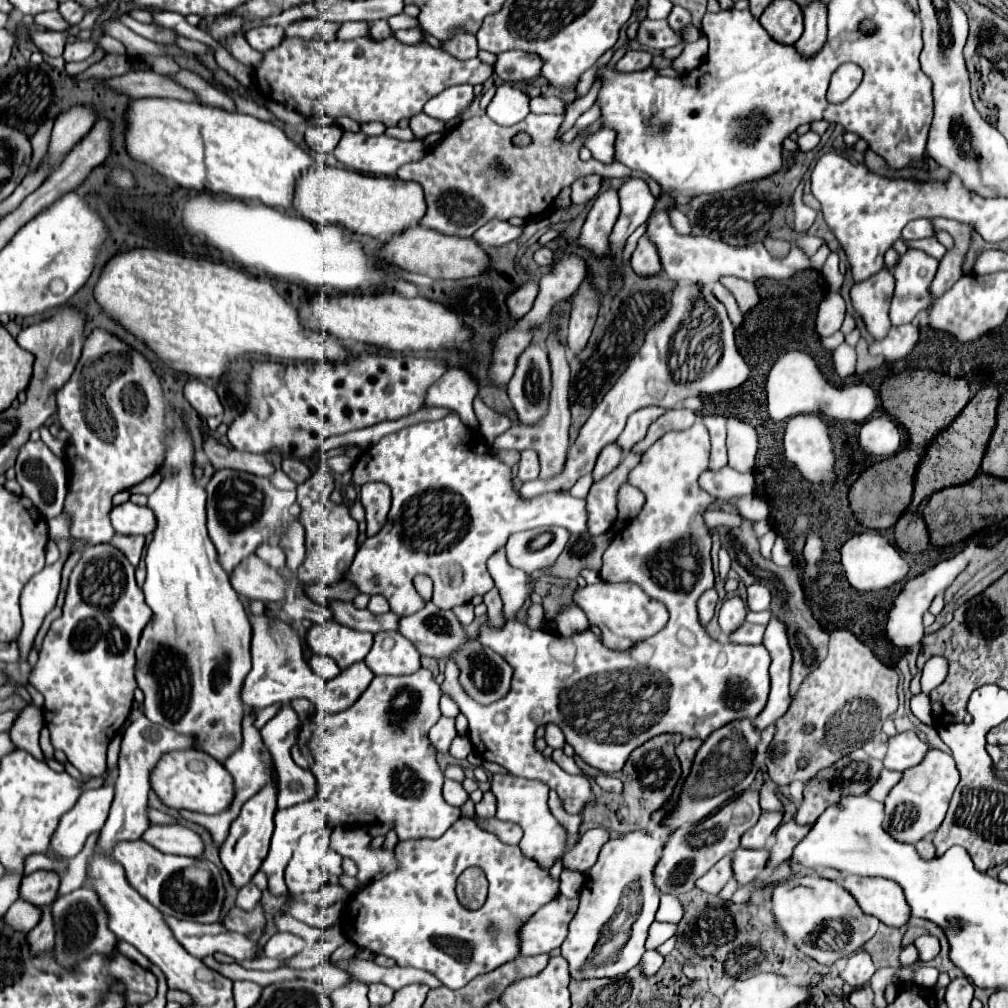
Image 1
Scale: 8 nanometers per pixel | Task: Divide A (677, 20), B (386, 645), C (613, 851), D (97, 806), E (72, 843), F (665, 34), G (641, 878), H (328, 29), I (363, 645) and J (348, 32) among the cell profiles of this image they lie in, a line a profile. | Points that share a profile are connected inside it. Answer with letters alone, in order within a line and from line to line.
A
B
C G
D E
F
H
I
J

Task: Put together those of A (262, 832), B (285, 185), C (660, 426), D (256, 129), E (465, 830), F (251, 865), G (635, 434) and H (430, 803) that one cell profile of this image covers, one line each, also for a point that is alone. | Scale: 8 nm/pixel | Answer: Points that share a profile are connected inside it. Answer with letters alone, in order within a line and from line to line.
A F
B D
C
E
G
H

